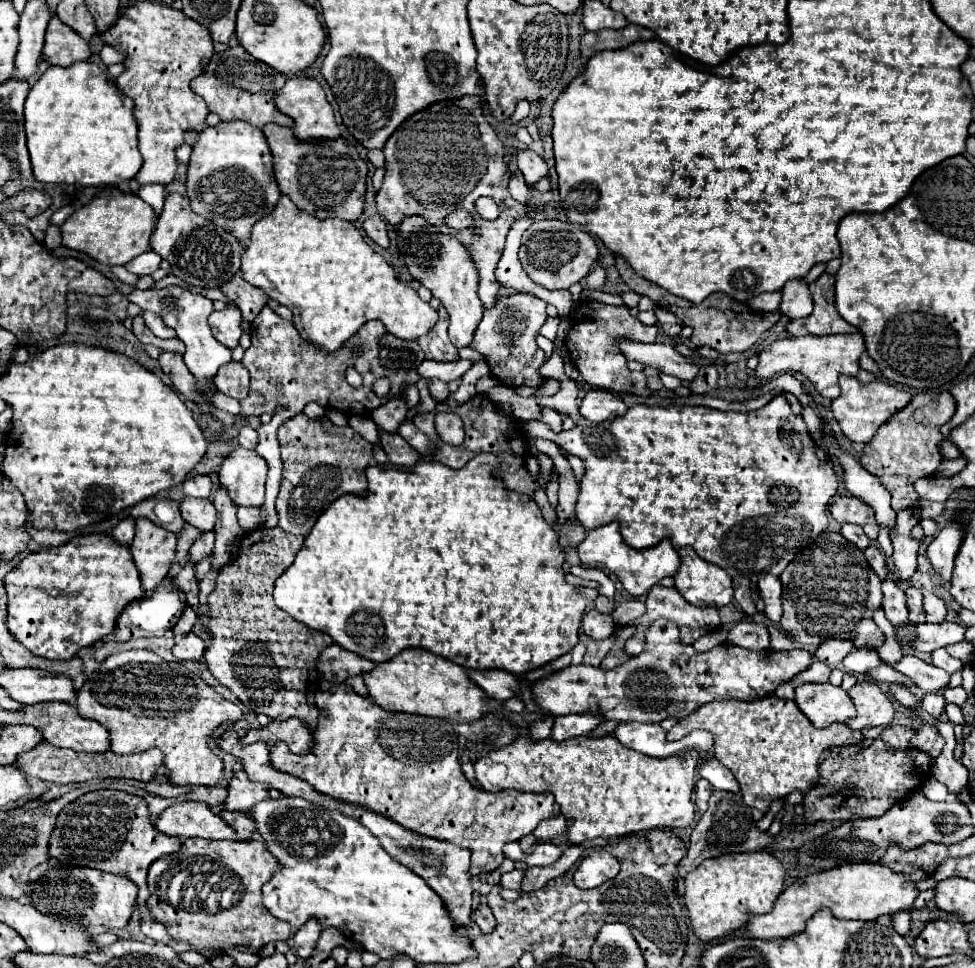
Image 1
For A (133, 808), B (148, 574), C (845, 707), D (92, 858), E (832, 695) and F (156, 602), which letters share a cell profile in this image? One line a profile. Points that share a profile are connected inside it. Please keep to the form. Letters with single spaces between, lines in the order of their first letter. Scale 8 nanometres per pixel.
A D
B
C E
F

